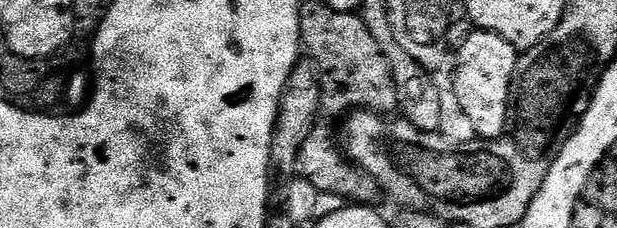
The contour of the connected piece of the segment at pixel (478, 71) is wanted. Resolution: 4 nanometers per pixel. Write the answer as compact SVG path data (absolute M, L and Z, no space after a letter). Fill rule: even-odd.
M473 29L471 33L468 39L465 37L459 43L455 61L458 104L462 104L462 112L470 116L477 139L500 140L510 126L508 97L518 52L506 40L502 40L502 36L488 30Z

